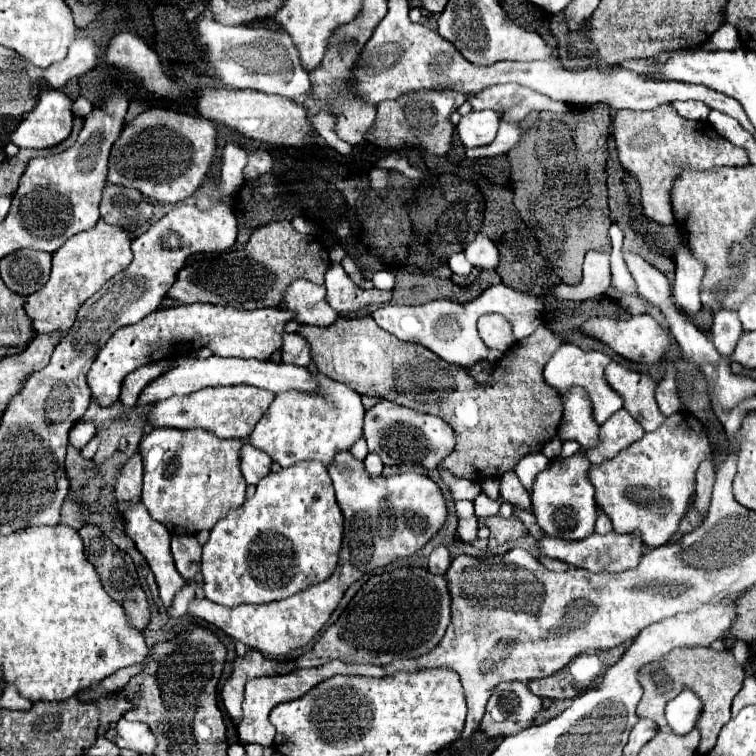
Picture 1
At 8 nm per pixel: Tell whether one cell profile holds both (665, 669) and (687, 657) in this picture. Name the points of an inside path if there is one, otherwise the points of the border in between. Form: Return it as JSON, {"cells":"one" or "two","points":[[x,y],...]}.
{"cells":"one","points":[[677,663]]}

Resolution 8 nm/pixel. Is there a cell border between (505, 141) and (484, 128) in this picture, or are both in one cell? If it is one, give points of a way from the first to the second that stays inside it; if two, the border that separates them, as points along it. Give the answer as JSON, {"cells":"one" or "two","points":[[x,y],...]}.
{"cells":"two","points":[[466,149],[474,149],[475,147],[482,147],[491,144],[494,141],[494,138],[496,138],[497,131],[499,130],[499,125],[502,122]]}

